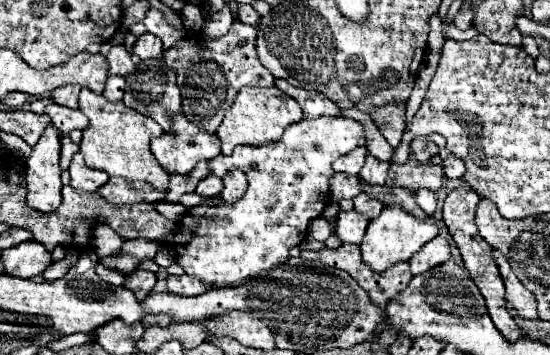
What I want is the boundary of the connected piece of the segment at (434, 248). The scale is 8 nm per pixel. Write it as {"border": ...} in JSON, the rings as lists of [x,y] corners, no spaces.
{"border":[[[437,236],[433,240],[429,240],[429,244],[425,244],[421,248],[421,252],[417,252],[417,256],[413,256],[413,260],[409,260],[409,268],[411,274],[417,276],[421,272],[427,272],[439,264],[443,264],[445,260],[449,260],[449,244]]]}

